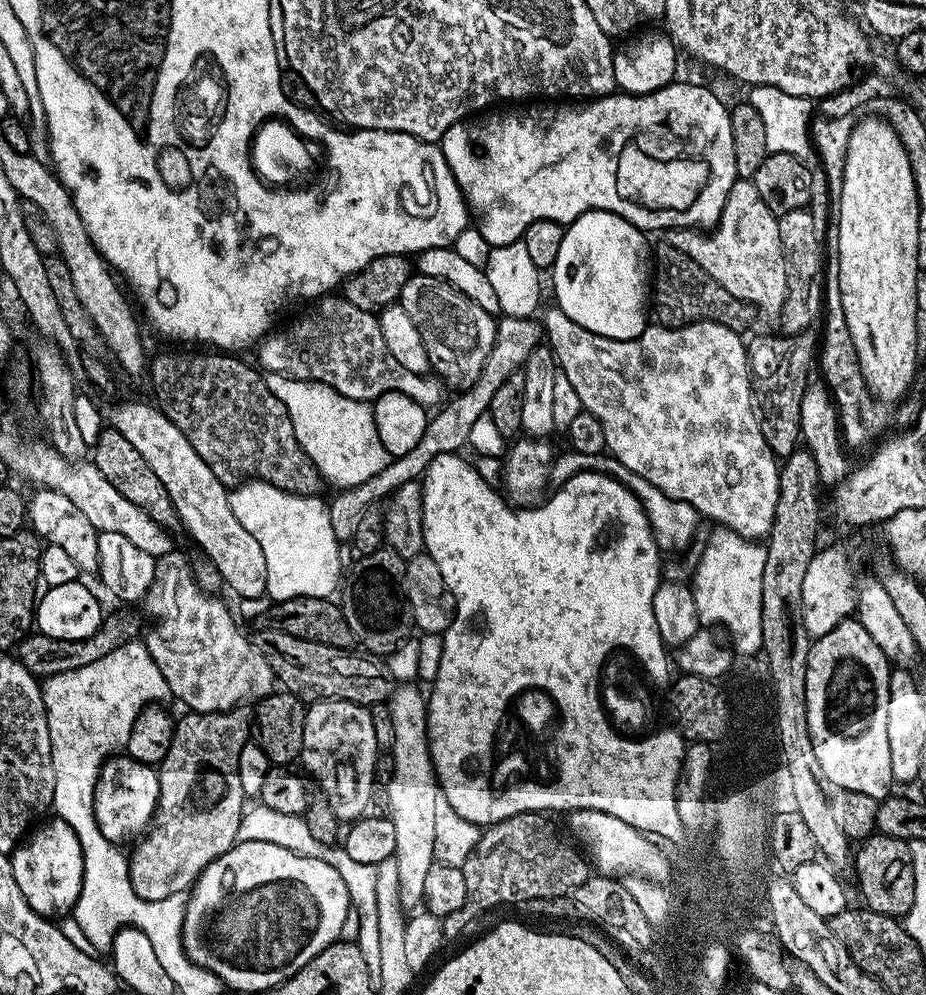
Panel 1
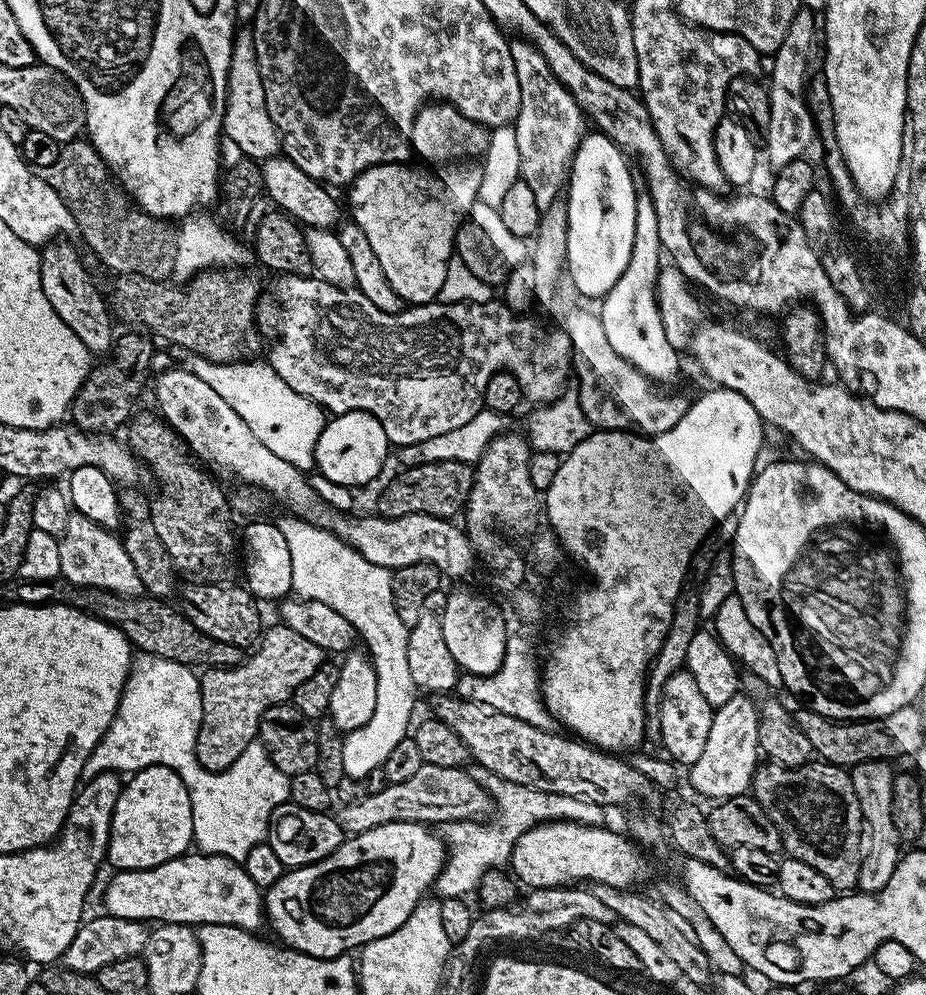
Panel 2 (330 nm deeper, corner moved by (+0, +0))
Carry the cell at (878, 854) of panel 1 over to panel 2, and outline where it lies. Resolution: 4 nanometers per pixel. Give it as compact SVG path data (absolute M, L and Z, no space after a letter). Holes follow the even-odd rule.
M771 762L757 767L756 774L752 778L751 795L756 795L756 800L764 808L772 808L771 823L775 825L777 831L780 832L783 851L787 853L791 859L806 862L806 866L814 866L814 870L818 870L818 874L823 874L825 878L831 882L833 889L836 890L852 890L858 885L858 872L860 870L860 861L862 859L862 817L860 815L860 803L858 802L858 794L854 794L854 782L852 781L851 771L847 767L839 764L830 764L827 762L809 762L800 768L784 768L780 764Z

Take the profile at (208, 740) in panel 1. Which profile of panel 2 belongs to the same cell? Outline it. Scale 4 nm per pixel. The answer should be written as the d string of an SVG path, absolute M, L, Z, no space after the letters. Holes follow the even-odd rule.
M273 623L272 629L265 631L260 652L249 655L247 658L235 664L233 668L207 669L208 673L200 676L200 693L202 694L202 722L196 739L196 757L198 762L206 770L211 772L225 772L225 770L240 757L242 750L250 746L257 739L260 730L260 719L270 706L275 704L287 704L292 699L294 690L314 674L326 662L326 654L314 642L302 638L302 634L290 630L285 624Z

